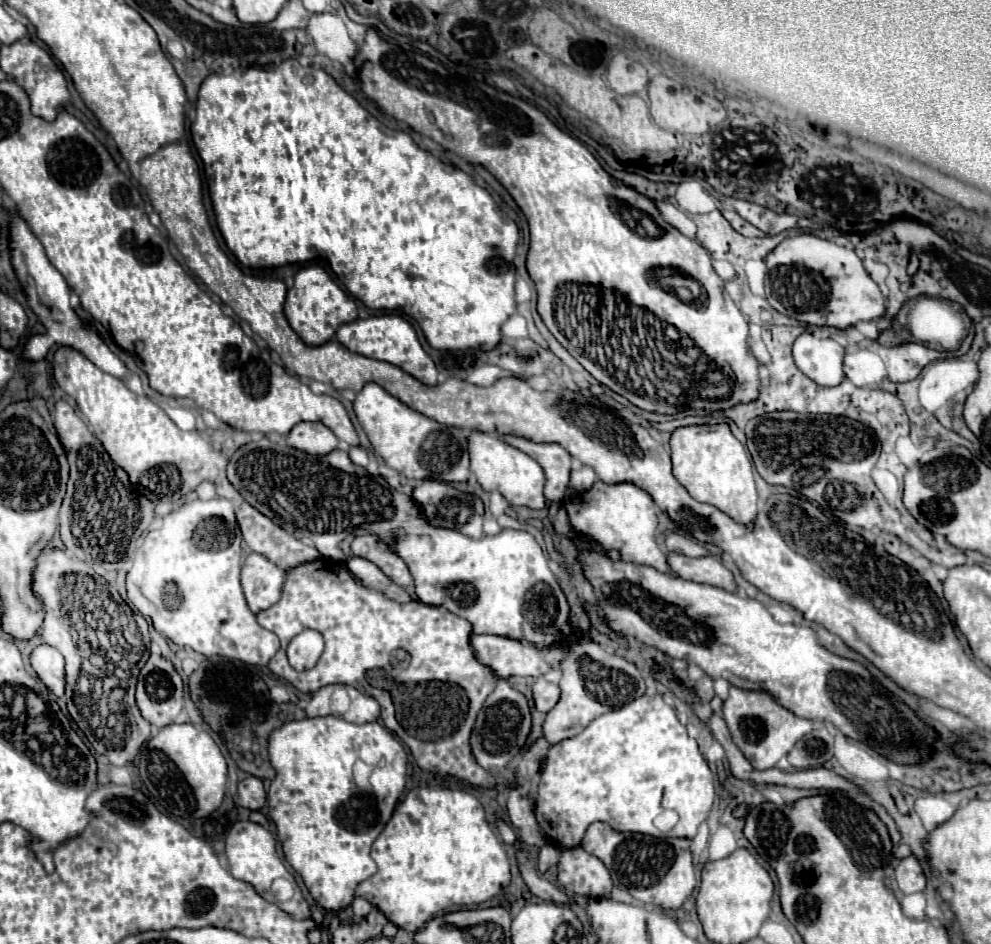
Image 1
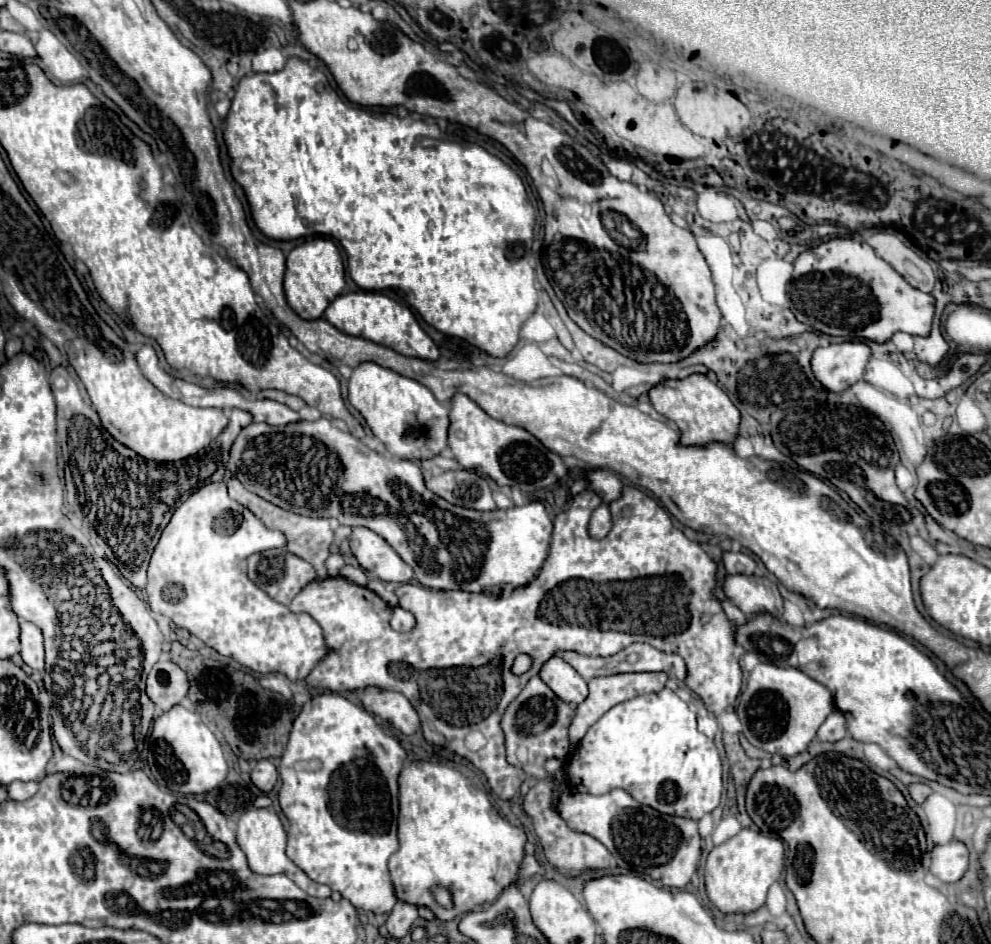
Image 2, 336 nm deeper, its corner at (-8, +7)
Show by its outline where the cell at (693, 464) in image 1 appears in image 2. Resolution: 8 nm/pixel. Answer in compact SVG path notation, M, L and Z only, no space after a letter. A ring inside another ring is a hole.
M691 375L687 379L675 381L663 381L655 385L649 391L649 399L657 413L667 417L677 425L681 431L679 443L685 447L703 447L709 443L725 443L733 445L735 439L739 437L739 425L741 425L741 413L739 409L731 403L731 399L725 395L725 391L711 383L705 375Z

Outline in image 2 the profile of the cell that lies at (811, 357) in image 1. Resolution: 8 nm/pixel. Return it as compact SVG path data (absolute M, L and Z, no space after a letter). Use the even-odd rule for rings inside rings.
M861 341L831 343L817 347L811 357L811 367L817 381L829 391L845 391L863 377L871 349Z

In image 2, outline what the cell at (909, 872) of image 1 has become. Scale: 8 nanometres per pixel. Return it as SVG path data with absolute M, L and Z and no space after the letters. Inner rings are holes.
M951 841L947 845L937 845L931 851L929 871L945 883L955 883L967 871L967 859L969 859L967 847L959 841Z

